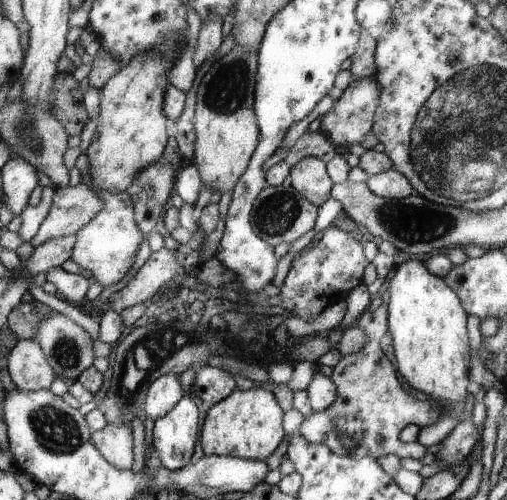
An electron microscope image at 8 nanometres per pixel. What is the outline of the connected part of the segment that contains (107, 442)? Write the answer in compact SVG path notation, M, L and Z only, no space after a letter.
M106 424L94 432L94 441L98 441L98 449L110 457L110 463L118 469L130 470L134 461L132 447L132 429L125 425Z

